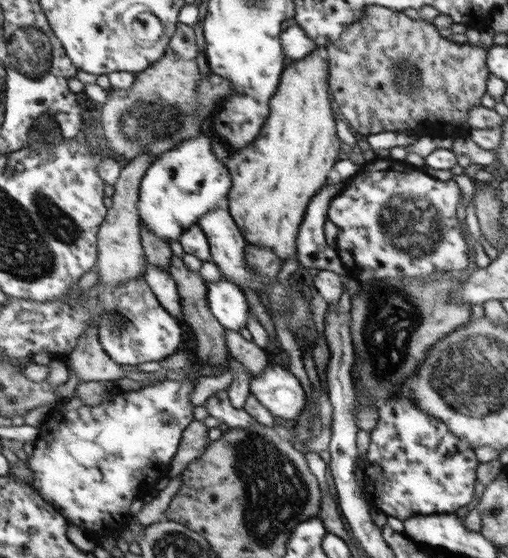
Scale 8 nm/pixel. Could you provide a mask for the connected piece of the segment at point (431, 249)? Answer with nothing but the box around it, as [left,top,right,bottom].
[328,158,469,283]

